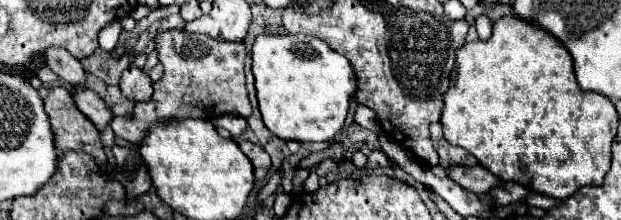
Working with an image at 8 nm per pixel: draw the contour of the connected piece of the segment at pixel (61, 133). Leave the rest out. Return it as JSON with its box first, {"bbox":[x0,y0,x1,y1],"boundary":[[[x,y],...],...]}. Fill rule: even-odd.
{"bbox":[44,88,106,170],"boundary":[[[52,88],[44,98],[44,110],[54,132],[54,146],[58,152],[86,152],[104,170],[106,154],[100,142],[98,128],[74,106],[74,98],[66,88]]]}

